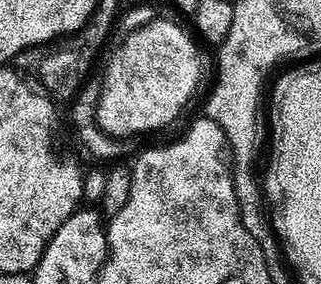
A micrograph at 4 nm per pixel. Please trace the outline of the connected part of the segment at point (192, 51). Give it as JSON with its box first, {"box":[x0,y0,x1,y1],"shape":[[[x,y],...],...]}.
{"box":[97,16,201,140],"shape":[[[157,16],[116,45],[117,52],[110,56],[105,74],[100,77],[97,122],[102,130],[116,138],[129,140],[132,134],[149,134],[171,125],[184,112],[201,82],[198,43],[186,30]]]}

